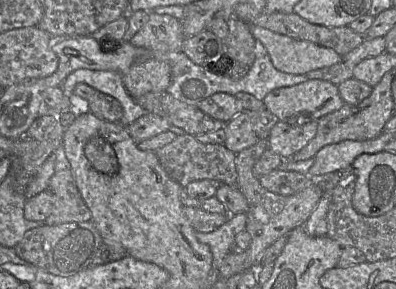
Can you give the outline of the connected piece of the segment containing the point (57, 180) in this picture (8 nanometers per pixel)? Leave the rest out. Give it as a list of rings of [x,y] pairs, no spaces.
[[[71,169],[55,171],[48,190],[54,197],[54,205],[46,219],[46,225],[91,221],[90,209],[75,184]]]

